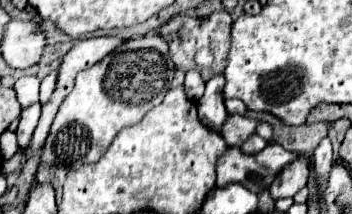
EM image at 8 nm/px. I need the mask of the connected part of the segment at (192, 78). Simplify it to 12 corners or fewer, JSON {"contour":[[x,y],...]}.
{"contour":[[188,71],[184,89],[188,99],[198,101],[204,93],[200,73]]}

